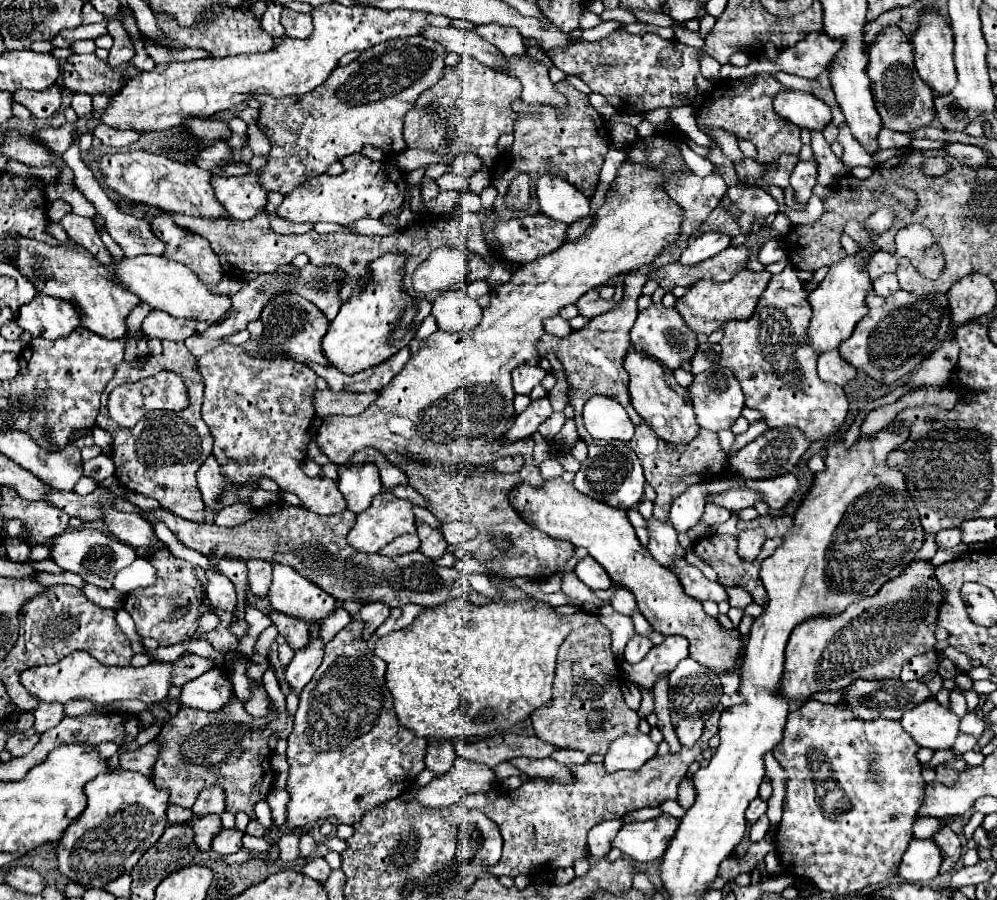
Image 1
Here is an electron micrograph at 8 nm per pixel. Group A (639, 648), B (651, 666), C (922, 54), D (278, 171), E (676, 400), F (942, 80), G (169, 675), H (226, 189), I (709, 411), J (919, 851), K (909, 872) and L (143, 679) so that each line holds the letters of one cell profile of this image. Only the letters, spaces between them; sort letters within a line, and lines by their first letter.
A
B
C F
D
E
G L
H
I
J K

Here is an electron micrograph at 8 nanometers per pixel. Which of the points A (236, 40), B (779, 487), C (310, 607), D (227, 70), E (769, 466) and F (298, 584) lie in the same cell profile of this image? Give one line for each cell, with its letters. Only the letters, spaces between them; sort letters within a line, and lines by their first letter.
A
B
C F
D
E

